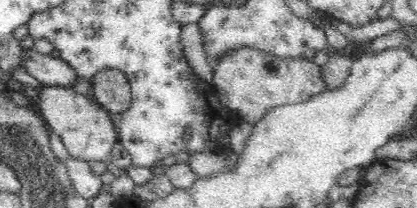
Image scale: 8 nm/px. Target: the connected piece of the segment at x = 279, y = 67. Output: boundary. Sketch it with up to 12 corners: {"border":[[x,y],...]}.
{"border":[[235,48],[212,67],[238,122],[326,89],[321,66]]}

